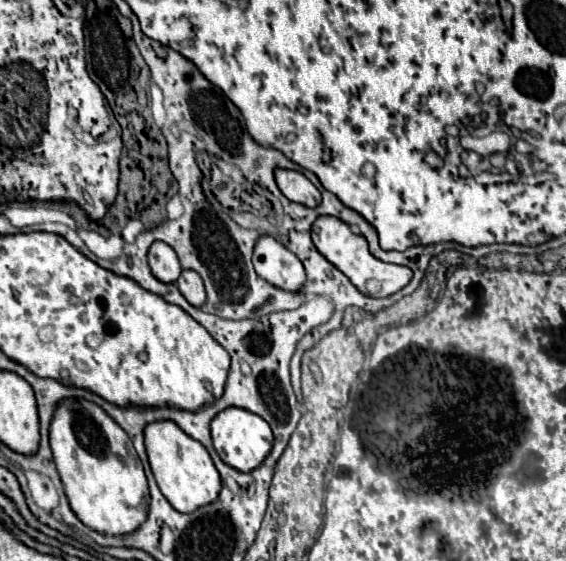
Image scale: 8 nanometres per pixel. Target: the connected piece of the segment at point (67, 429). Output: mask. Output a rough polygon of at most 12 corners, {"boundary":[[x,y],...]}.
{"boundary":[[61,399],[49,445],[87,527],[127,535],[149,489],[127,433]]}

